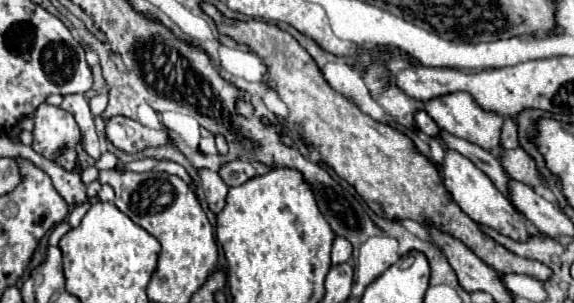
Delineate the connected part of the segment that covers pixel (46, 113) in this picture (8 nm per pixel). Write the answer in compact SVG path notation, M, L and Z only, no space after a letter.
M41 104L35 112L33 150L69 172L77 170L81 130L73 116L57 106Z

